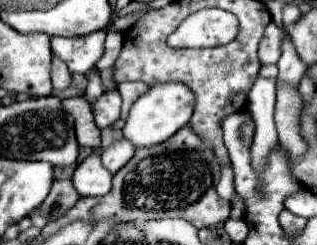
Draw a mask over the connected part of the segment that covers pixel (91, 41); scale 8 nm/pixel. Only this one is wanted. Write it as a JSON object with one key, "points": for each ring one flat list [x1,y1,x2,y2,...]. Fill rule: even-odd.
{"points":[[104,30,76,38,56,36,52,38,52,52,66,62,70,72,88,74,104,54,104,40]]}

